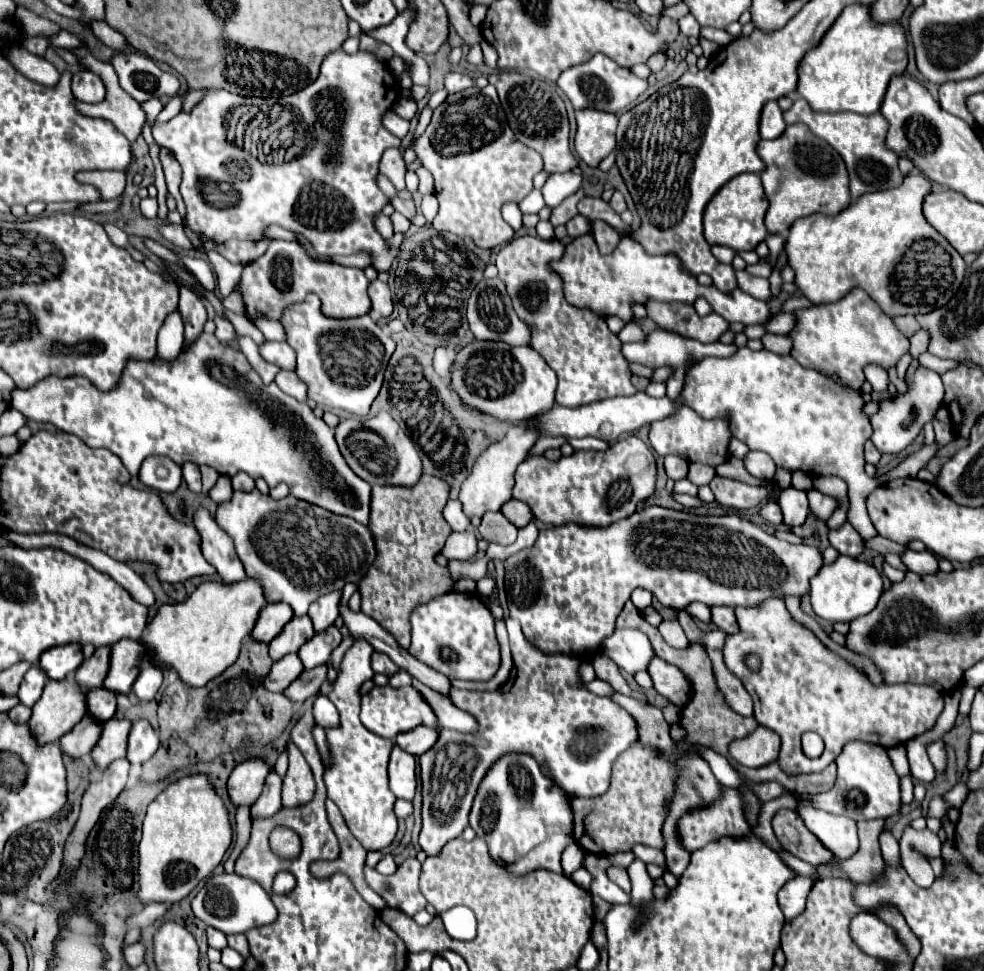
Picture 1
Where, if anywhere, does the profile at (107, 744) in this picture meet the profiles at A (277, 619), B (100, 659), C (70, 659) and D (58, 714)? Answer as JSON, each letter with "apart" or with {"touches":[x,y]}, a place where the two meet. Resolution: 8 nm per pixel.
{"A":"apart","B":"apart","C":"apart","D":"apart"}

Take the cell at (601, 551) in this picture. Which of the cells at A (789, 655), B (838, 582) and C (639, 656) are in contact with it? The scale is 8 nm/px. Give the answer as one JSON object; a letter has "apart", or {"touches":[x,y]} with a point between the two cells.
{"A":{"touches":[761,603]},"B":{"touches":[813,576]},"C":{"touches":[604,638]}}

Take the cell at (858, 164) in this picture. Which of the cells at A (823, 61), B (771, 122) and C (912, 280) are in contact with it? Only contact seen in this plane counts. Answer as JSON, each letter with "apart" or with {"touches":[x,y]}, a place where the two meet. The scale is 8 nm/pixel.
{"A":{"touches":[834,112]},"B":{"touches":[784,118]},"C":{"touches":[880,191]}}

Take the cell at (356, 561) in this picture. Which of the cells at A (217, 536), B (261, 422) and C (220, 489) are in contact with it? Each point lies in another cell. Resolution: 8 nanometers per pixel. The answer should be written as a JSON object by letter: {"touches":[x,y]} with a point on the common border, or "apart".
{"A":{"touches":[233,545]},"B":{"touches":[328,510]},"C":{"touches":[227,499]}}

